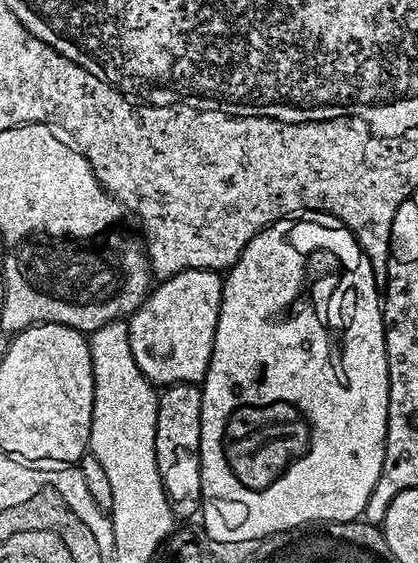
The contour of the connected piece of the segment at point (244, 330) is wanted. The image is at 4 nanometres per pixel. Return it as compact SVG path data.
M266 227L260 231L256 236L252 236L252 240L248 240L248 244L244 248L244 252L238 257L238 261L230 267L228 273L225 275L222 284L222 299L220 300L220 312L216 320L216 336L212 344L212 356L208 364L208 372L205 378L202 379L200 385L202 388L202 407L200 408L200 480L202 481L202 508L200 511L200 519L202 518L201 529L212 540L217 542L228 542L233 539L249 538L253 540L256 537L268 536L269 533L274 532L294 532L297 526L306 526L309 522L325 522L331 524L333 522L352 522L362 518L364 508L368 504L368 496L372 496L372 488L376 488L376 480L380 480L380 472L384 468L384 452L386 451L386 433L388 432L388 404L390 403L390 369L388 368L388 356L386 355L386 325L382 319L382 303L383 299L380 297L380 282L374 277L374 269L372 264L362 266L360 270L354 272L352 280L354 280L354 288L312 288L316 284L308 286L308 302L304 304L292 304L290 306L290 294L298 288L296 282L300 282L302 276L302 266L304 266L304 254L308 254L308 248L314 244L318 244L318 234L314 232L314 238L302 238L302 240L294 240L280 234L278 228Z

